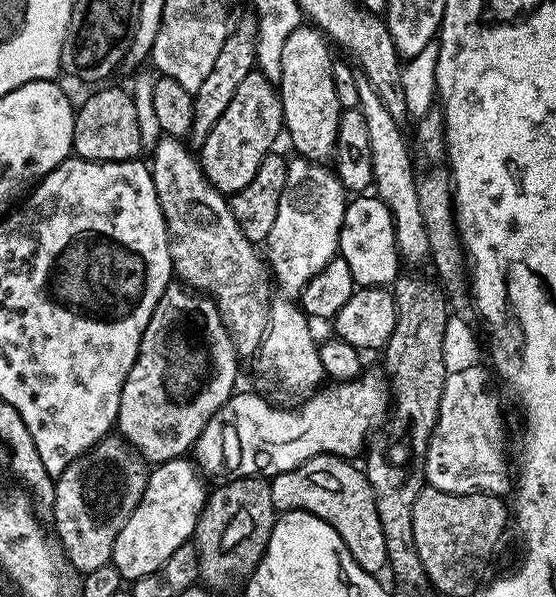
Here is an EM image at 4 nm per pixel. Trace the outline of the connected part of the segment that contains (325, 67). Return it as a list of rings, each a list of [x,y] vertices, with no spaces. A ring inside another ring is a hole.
[[[301,25],[294,29],[283,46],[281,75],[278,80],[286,139],[288,135],[299,158],[311,159],[313,163],[324,163],[333,158],[342,110],[338,93],[334,93],[334,56],[328,52],[328,47],[330,48],[329,40],[315,27]]]

